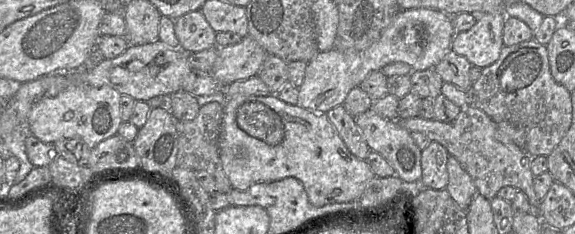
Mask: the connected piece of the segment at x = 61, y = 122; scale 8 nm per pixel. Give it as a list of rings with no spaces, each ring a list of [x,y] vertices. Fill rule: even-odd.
[[[69,86],[55,97],[42,98],[33,105],[27,120],[27,133],[45,144],[54,144],[64,138],[82,139],[92,150],[101,141],[117,134],[123,122],[120,100],[121,94],[109,86]]]

